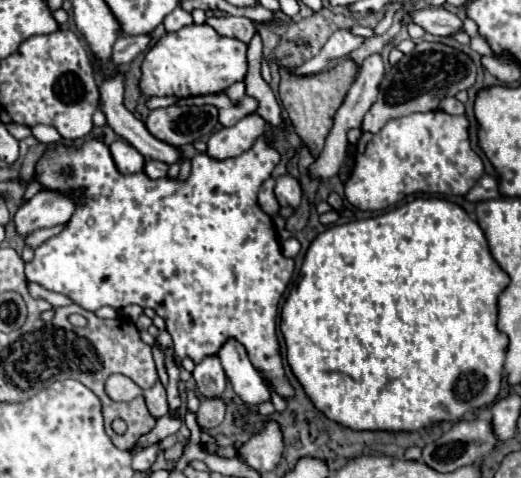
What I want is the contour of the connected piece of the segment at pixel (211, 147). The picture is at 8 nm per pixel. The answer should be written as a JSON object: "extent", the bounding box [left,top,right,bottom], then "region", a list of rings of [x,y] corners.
{"extent":[206,114,270,160],"region":[[[250,114],[250,116],[242,118],[236,126],[214,132],[208,140],[206,154],[214,160],[236,158],[242,152],[246,152],[258,136],[266,134],[268,128],[270,128],[270,124],[266,124],[266,120],[262,120],[256,114]]]}

